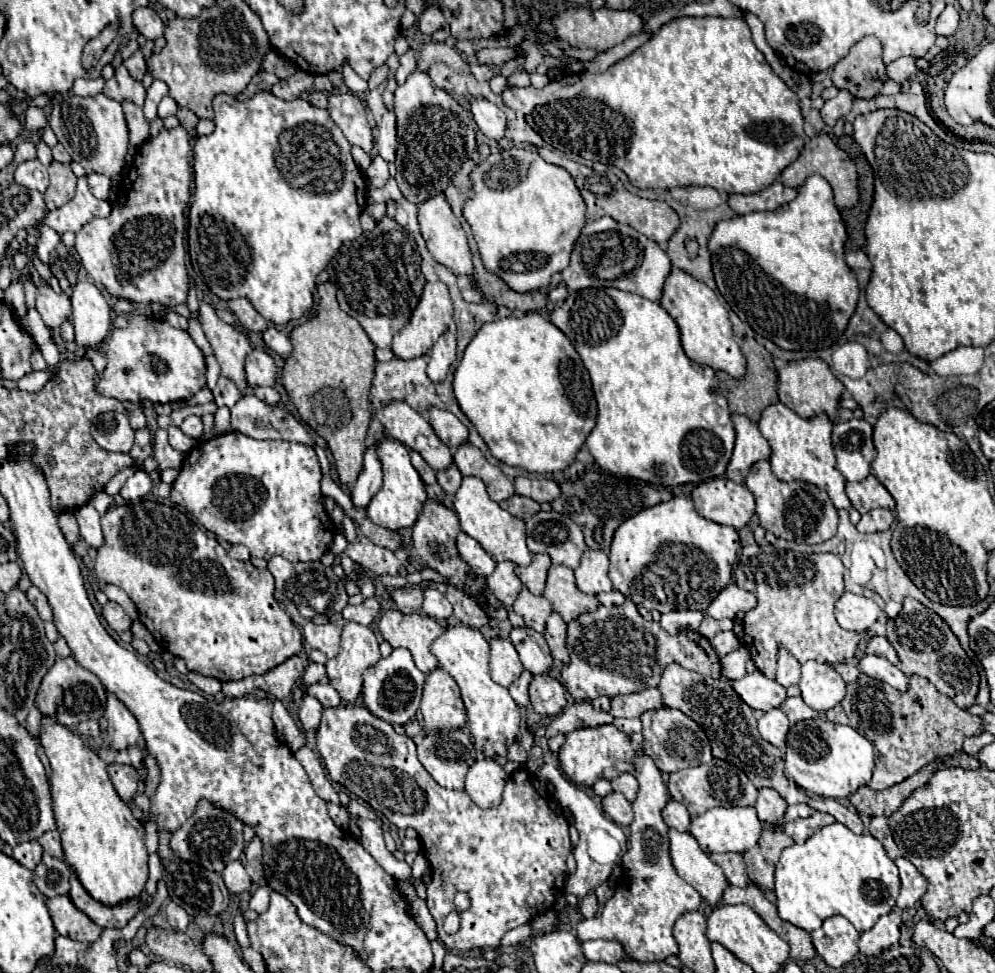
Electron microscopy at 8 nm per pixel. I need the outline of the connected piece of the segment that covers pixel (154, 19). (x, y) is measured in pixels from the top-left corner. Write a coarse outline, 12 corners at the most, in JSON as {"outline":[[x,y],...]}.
{"outline":[[149,6],[133,12],[133,26],[149,40],[165,30]]}

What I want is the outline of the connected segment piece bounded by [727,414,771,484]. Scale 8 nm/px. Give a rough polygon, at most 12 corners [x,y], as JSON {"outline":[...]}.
{"outline":[[731,414],[737,440],[727,478],[743,484],[771,448],[757,424]]}

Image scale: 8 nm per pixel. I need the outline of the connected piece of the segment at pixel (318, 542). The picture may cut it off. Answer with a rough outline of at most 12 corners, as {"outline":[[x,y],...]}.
{"outline":[[241,432],[185,456],[171,502],[251,556],[319,560],[313,448]]}

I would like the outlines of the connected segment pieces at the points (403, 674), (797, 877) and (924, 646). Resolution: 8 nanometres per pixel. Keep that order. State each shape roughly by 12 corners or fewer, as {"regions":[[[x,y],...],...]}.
{"regions":[[[405,648],[363,672],[363,704],[393,726],[419,708],[425,674]],[[839,822],[785,848],[779,918],[865,932],[895,908],[897,866]],[[919,600],[887,620],[905,674],[959,708],[975,702],[977,668],[949,626]]]}

